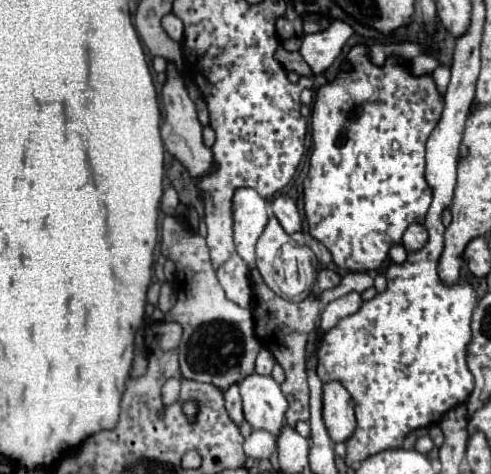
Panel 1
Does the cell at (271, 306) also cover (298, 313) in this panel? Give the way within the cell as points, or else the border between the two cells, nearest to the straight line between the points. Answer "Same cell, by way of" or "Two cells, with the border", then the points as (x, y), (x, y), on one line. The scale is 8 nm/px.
Same cell, by way of (291, 309)

